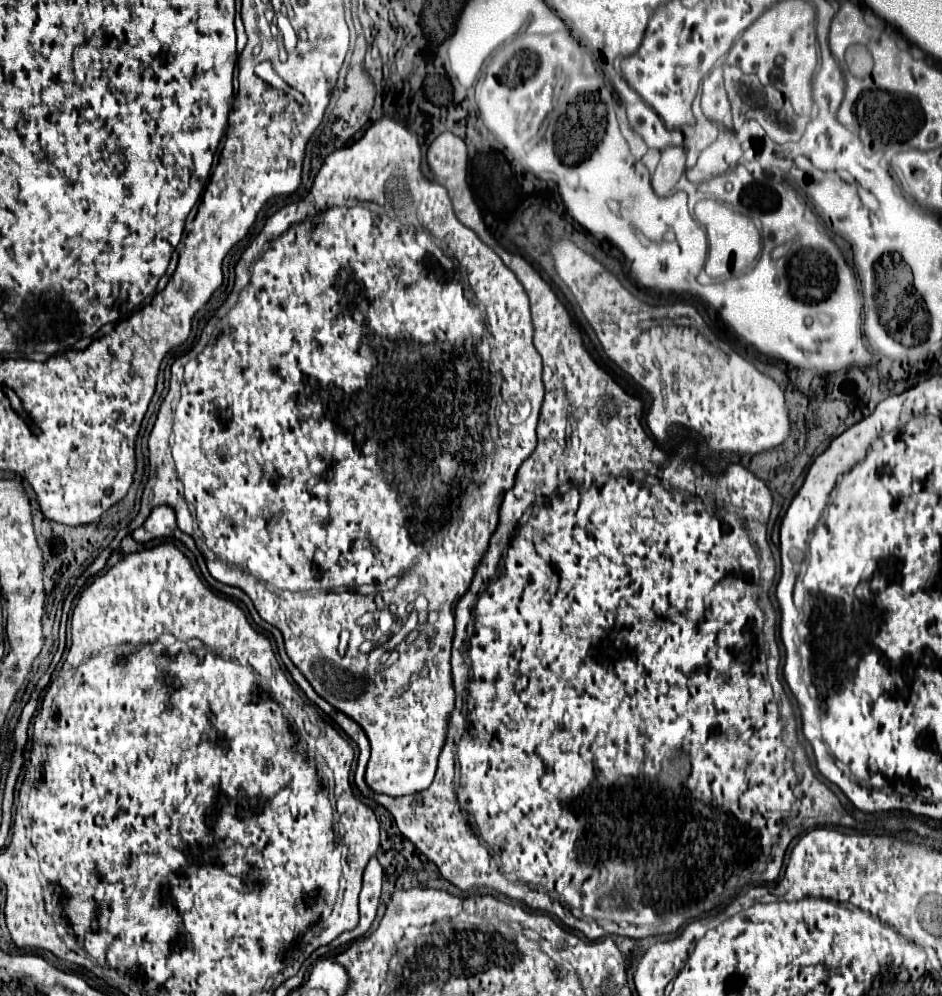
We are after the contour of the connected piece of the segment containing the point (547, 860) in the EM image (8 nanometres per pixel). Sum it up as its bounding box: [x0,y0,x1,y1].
[275,132,845,940]

